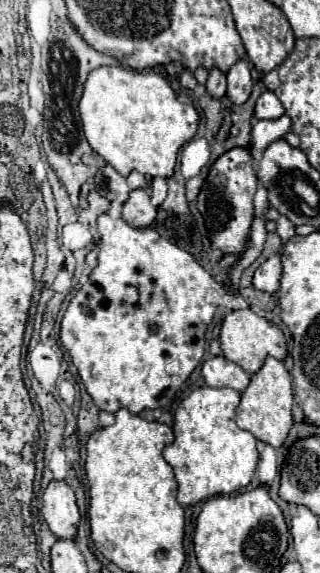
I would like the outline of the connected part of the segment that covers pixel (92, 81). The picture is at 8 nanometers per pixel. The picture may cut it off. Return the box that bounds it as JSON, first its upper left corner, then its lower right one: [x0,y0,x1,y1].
[78,65,200,177]

